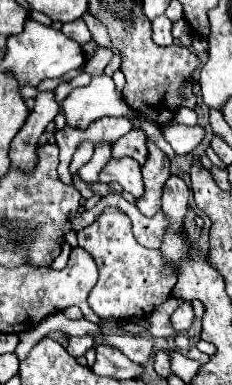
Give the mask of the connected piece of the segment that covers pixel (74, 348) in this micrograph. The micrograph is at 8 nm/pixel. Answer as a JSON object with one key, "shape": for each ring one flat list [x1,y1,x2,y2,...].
{"shape":[[69,336,69,346,67,346,67,352,75,358,83,356,87,348,93,346,93,340,91,338,77,338,77,336]]}

